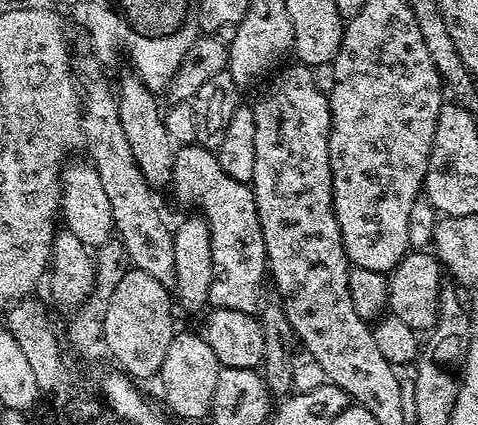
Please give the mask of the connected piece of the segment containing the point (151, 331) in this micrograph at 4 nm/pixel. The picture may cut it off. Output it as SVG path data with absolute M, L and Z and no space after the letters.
M133 267L127 268L126 274L120 279L115 293L112 294L112 303L108 303L108 315L104 315L102 341L107 351L118 360L117 368L131 378L157 378L161 374L164 355L168 355L168 343L172 343L176 332L170 301L172 305L171 290L166 289L156 279L152 279L152 275Z

